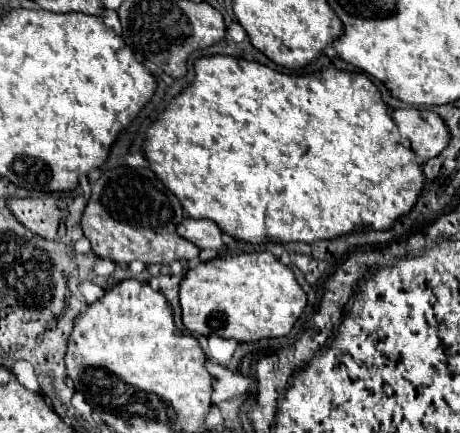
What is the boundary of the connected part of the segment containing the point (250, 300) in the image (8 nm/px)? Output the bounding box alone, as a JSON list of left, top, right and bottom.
[180,250,306,342]

